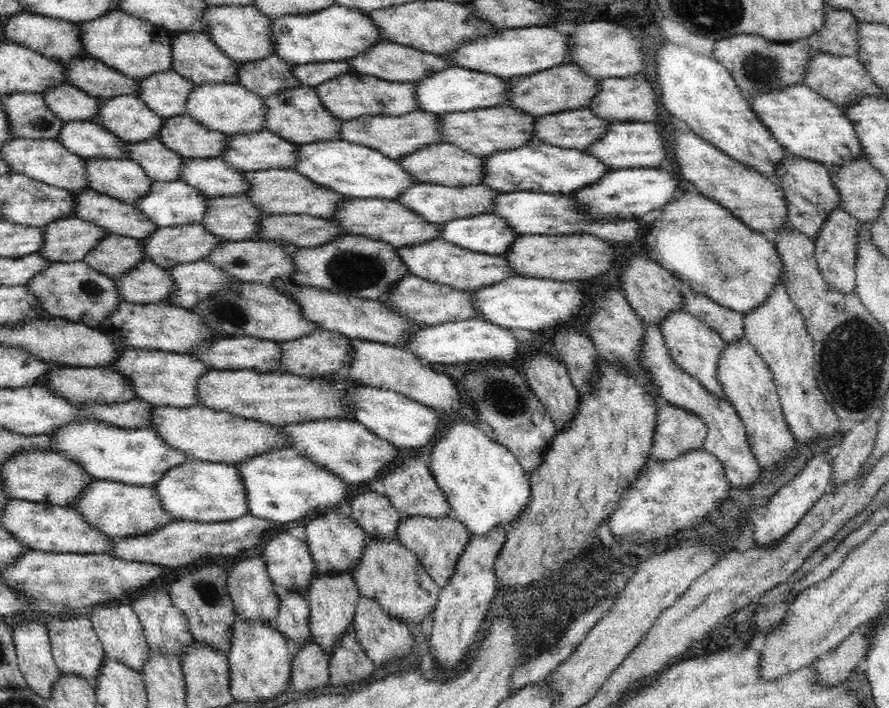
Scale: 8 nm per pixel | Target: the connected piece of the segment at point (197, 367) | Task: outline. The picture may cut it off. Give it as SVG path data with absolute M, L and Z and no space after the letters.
M126 349L116 362L109 365L112 371L118 371L126 381L132 383L134 395L154 407L172 406L190 408L198 406L198 380L210 372L210 366L194 359L191 354L182 354L159 350Z

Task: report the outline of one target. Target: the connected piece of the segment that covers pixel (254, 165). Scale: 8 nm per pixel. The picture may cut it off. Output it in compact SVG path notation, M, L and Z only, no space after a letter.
M269 130L245 132L227 136L228 148L220 159L238 170L257 171L268 169L292 169L298 160L297 143L288 142Z

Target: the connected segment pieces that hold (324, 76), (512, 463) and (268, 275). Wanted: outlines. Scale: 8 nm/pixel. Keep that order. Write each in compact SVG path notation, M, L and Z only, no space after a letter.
M345 60L295 64L292 67L292 72L302 87L317 87L321 82L330 80L332 77L352 73Z
M464 420L448 422L448 428L444 428L440 436L434 440L434 444L430 445L429 467L437 487L444 493L450 504L451 517L468 527L471 538L485 537L498 525L509 527L509 524L530 506L532 491L529 475L508 448L488 438L476 424Z
M273 240L228 241L216 245L209 254L210 264L221 268L226 274L253 283L268 283L272 279L287 277L297 272L291 256L297 251L296 244L280 244Z

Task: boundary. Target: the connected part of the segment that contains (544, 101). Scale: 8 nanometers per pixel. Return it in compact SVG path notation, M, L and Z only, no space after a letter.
M569 63L508 79L511 81L511 89L507 104L534 117L563 110L588 108L591 100L597 95L602 80L602 78L588 76L581 68Z

